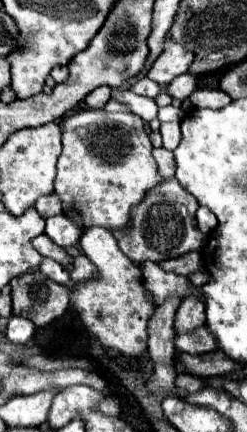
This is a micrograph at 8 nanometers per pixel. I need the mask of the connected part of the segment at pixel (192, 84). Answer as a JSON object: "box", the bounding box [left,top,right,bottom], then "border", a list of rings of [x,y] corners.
{"box":[164,73,196,99],"border":[[[184,73],[184,75],[178,75],[164,91],[176,99],[186,99],[194,89],[196,89],[196,77],[192,73]]]}

